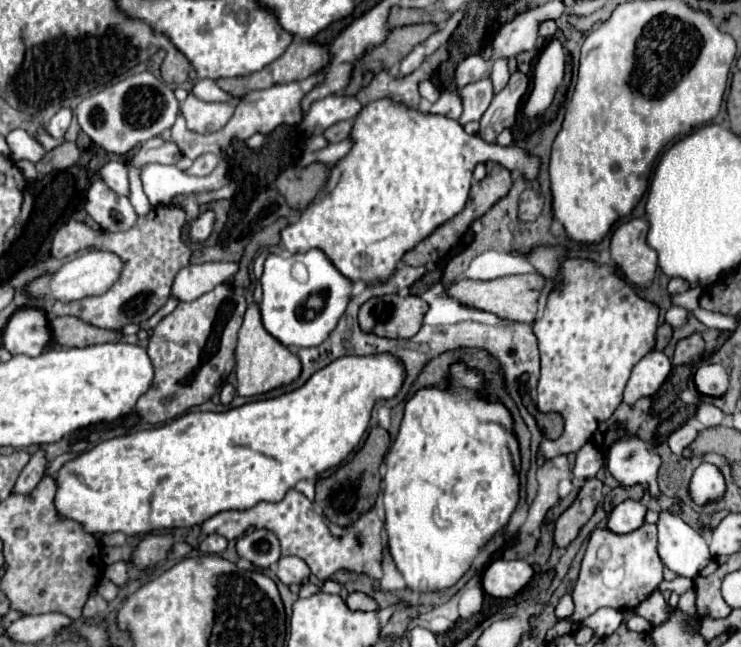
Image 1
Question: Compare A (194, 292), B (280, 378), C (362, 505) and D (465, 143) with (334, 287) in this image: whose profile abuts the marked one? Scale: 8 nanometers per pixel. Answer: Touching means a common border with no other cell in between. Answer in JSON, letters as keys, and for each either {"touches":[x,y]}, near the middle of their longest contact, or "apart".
{"A":"apart","B":{"touches":[268,331]},"C":"apart","D":{"touches":[326,256]}}

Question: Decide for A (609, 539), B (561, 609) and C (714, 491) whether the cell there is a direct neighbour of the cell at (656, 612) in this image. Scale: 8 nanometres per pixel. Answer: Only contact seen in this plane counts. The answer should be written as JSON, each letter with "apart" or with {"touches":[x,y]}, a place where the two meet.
{"A":{"touches":[645,598]},"B":"apart","C":"apart"}

